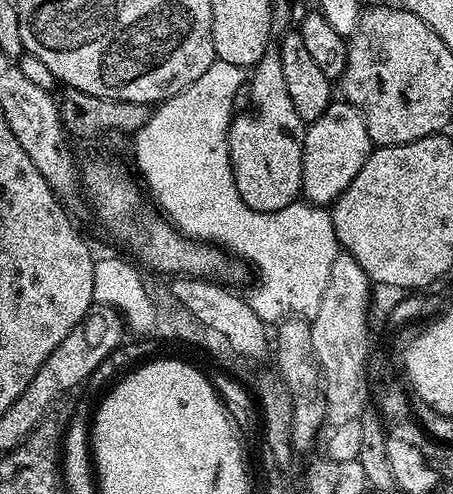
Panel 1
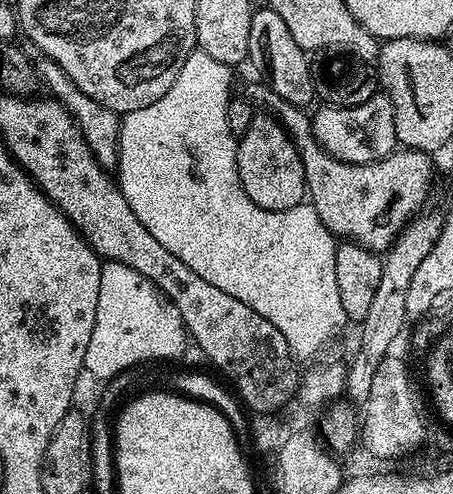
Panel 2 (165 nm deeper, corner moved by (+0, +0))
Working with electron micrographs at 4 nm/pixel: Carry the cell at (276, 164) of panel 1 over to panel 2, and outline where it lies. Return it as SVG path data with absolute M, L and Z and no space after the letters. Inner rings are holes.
M271 114L253 115L250 130L239 137L236 146L238 178L246 194L258 206L266 210L281 212L305 203L304 167L298 158L296 144L288 136L288 131Z

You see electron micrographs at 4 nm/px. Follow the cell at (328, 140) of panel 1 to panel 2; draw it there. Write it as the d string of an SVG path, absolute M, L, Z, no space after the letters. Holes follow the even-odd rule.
M377 94L370 98L370 102L362 102L362 106L320 106L317 112L311 113L311 117L314 138L322 146L322 150L326 150L326 154L330 154L335 160L347 164L369 164L397 151L396 111L386 94Z

